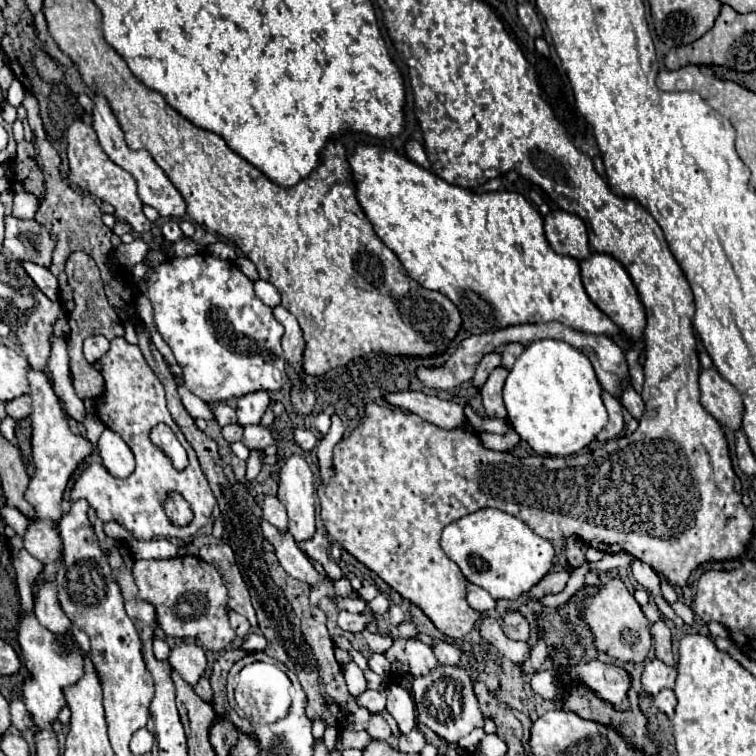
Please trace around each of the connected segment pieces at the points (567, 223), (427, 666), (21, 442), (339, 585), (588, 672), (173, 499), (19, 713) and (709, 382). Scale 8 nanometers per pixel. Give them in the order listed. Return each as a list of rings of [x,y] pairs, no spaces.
[[[553,210],[545,216],[545,234],[557,254],[585,260],[591,254],[587,226],[577,214],[565,210]]]
[[[395,639],[384,654],[390,663],[401,661],[407,664],[408,672],[413,677],[429,674],[429,670],[435,670],[439,666],[431,646],[417,640]]]
[[[29,418],[19,420],[17,426],[15,426],[15,434],[17,434],[17,446],[21,450],[21,458],[25,462],[27,474],[33,476],[35,466],[33,466],[33,460],[31,460],[31,420]]]
[[[341,576],[339,580],[327,580],[331,586],[333,586],[333,590],[335,590],[335,594],[339,594],[339,596],[351,596],[355,590],[351,588],[351,584],[349,584],[349,580],[345,578],[345,576]]]
[[[591,660],[587,664],[573,666],[571,670],[567,670],[567,678],[583,682],[591,690],[595,690],[597,696],[615,706],[619,706],[627,698],[627,690],[631,686],[625,668],[615,664],[605,664],[601,660]]]
[[[169,494],[167,504],[165,504],[165,510],[167,510],[167,516],[169,516],[175,524],[179,524],[179,526],[189,524],[191,518],[193,518],[189,504],[187,504],[179,494]]]
[[[21,700],[11,702],[11,722],[19,732],[25,732],[25,730],[35,732],[37,730],[37,724],[33,722],[29,710],[25,708],[25,704]]]
[[[715,368],[701,370],[701,404],[703,408],[731,430],[741,430],[743,422],[743,398],[733,384],[721,378]]]

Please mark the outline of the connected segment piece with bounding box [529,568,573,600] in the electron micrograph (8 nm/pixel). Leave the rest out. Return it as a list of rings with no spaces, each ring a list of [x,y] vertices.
[[[573,568],[571,570],[561,570],[557,574],[547,574],[537,586],[531,588],[531,592],[529,592],[531,600],[541,598],[543,594],[557,594],[557,592],[561,592],[565,588],[567,580],[571,578],[571,574],[573,574]]]

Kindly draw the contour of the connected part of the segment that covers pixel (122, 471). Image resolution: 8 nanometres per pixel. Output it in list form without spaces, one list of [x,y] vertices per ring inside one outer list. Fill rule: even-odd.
[[[105,428],[105,432],[101,434],[101,438],[97,442],[97,450],[99,450],[101,458],[103,458],[103,466],[113,476],[127,478],[135,470],[133,452],[117,432]]]

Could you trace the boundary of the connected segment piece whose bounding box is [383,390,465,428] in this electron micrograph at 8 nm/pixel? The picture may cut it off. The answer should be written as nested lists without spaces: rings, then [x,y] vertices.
[[[403,390],[403,392],[387,392],[383,394],[383,400],[389,402],[391,406],[397,406],[401,410],[409,410],[423,420],[437,424],[441,428],[455,428],[463,424],[463,408],[455,402],[441,400],[431,394],[423,392],[413,392],[413,390]]]

